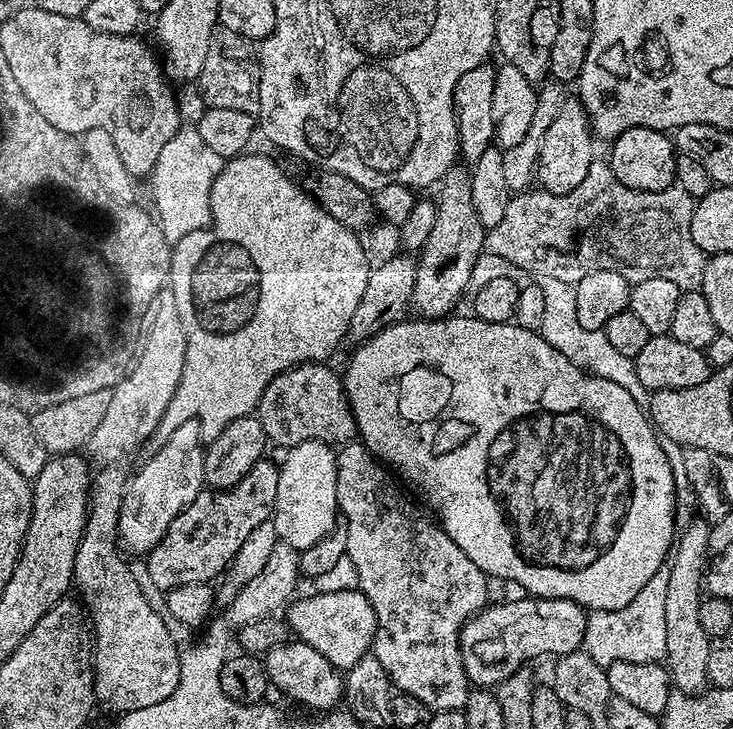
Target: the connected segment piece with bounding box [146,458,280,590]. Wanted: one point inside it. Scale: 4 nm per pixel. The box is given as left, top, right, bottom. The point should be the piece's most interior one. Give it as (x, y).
(200, 544)

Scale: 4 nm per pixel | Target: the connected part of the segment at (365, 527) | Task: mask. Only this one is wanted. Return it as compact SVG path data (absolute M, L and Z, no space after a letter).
M349 442L336 452L337 506L346 530L346 554L358 570L359 591L374 606L376 633L371 655L382 662L382 670L406 694L418 698L429 712L462 710L470 691L468 675L462 666L460 631L464 621L489 605L484 571L446 534L435 519L412 512L412 504L396 489L393 473L377 460L363 443Z

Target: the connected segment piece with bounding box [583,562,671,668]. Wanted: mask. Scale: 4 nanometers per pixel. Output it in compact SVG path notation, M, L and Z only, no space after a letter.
M666 562L654 572L654 577L650 578L648 582L643 586L642 590L638 592L637 597L633 601L628 602L626 606L620 607L618 610L612 611L591 611L586 618L585 624L585 634L583 647L586 652L590 654L592 658L600 665L607 668L609 665L616 661L628 661L628 662L650 662L651 664L663 663L665 661L666 654L666 595L667 595L667 585L670 583L670 568L671 563Z

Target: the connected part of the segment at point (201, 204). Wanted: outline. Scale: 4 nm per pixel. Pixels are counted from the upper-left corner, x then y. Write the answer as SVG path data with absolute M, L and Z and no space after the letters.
M181 126L174 138L162 146L162 154L158 154L150 183L152 200L156 203L154 212L169 245L174 246L186 234L211 225L210 190L214 186L214 178L218 178L225 163L225 157L214 154L214 150L202 142L202 134L198 134L195 126Z

